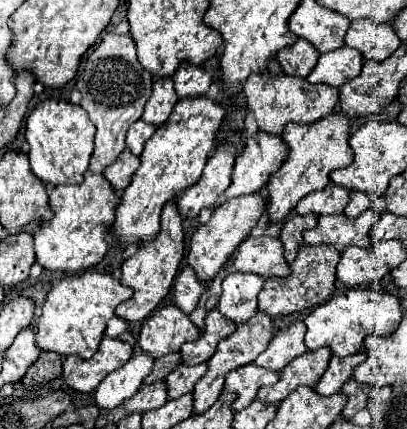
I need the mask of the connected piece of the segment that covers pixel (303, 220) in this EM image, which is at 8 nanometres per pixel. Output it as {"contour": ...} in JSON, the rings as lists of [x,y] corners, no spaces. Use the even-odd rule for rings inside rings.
{"contour":[[[308,213],[308,215],[294,215],[290,221],[284,223],[282,233],[280,233],[280,241],[282,241],[284,249],[286,249],[284,257],[286,257],[288,263],[292,263],[296,259],[300,247],[304,245],[302,231],[314,229],[316,223],[318,223],[318,215],[312,215],[312,213]]]}

